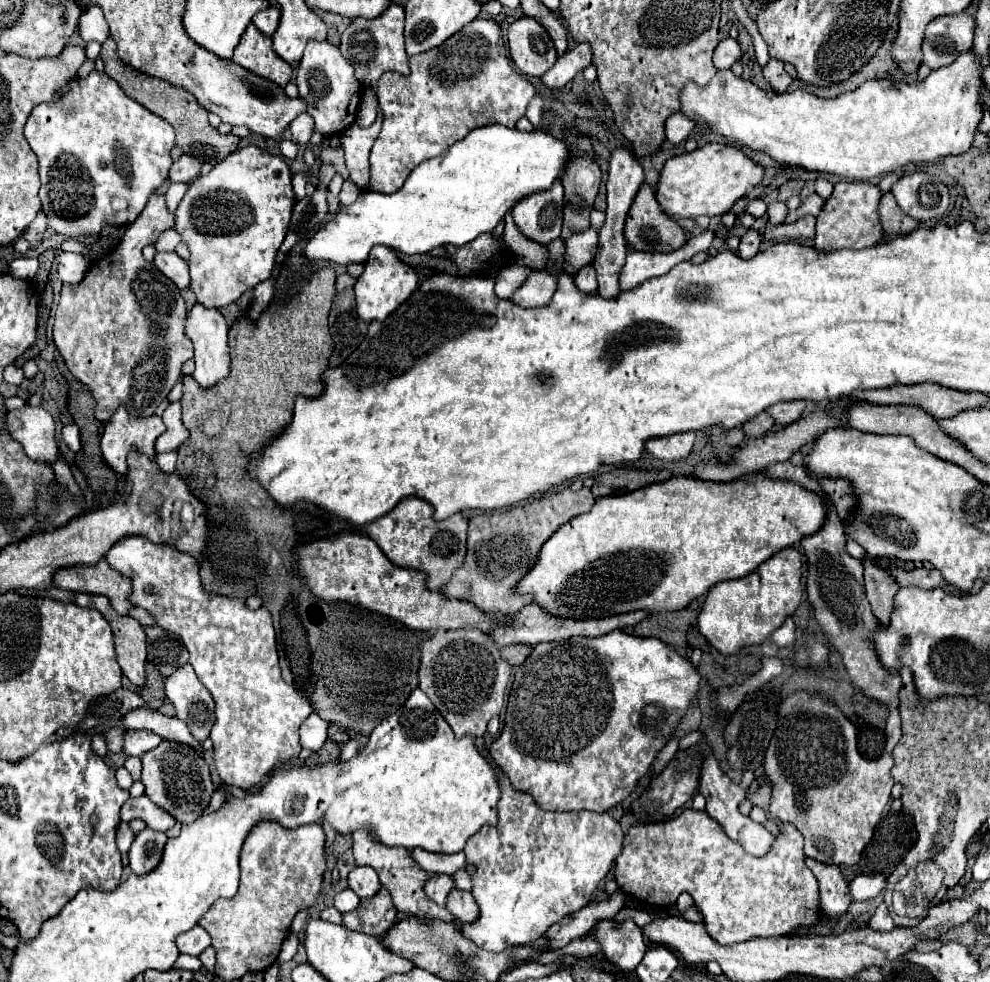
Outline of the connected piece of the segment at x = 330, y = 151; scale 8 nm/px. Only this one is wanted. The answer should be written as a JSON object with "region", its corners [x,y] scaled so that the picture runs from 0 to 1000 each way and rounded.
{"region":[[[323,149],[323,163],[325,165],[331,165],[339,171],[339,175],[345,179],[345,181],[352,181],[352,171],[347,169],[347,157],[345,157],[345,151],[331,151],[331,149]]]}

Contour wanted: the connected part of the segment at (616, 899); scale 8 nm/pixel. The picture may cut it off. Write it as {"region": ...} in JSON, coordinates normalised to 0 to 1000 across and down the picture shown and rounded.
{"region":[[[622,906],[612,916],[608,916],[608,919],[596,919],[588,927],[576,931],[576,935],[570,935],[568,939],[556,943],[556,947],[552,949],[552,953],[556,957],[556,963],[558,963],[556,967],[564,967],[564,965],[572,963],[576,957],[588,955],[592,949],[596,949],[596,945],[602,939],[620,935],[630,925],[632,914],[634,914],[632,908]]]}

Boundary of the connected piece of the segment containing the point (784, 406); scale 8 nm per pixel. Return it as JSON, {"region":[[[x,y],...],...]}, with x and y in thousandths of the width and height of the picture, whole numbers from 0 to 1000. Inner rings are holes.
{"region":[[[800,407],[800,409],[786,409],[778,415],[774,415],[774,420],[782,426],[782,430],[786,434],[796,434],[810,424],[812,415],[814,415],[812,407]]]}

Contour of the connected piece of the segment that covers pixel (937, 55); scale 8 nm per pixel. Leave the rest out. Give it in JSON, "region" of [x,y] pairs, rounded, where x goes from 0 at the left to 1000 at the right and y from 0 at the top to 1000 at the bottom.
{"region":[[[976,12],[947,16],[935,29],[935,39],[931,45],[933,65],[941,71],[960,67],[972,53],[982,49],[984,39],[984,18]]]}

